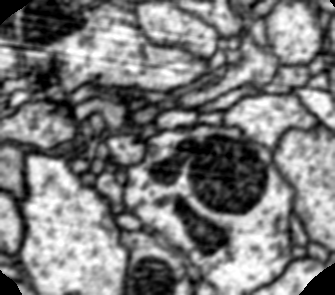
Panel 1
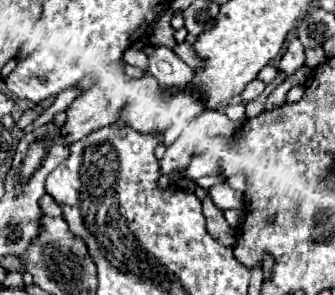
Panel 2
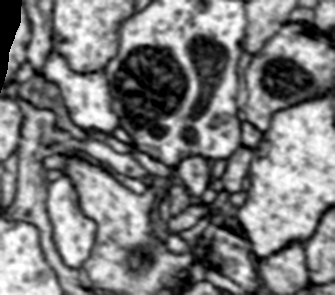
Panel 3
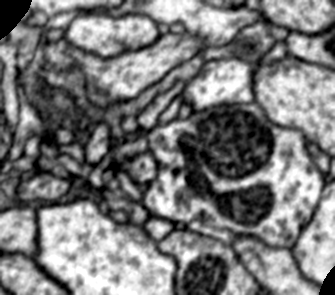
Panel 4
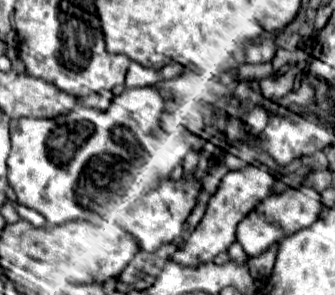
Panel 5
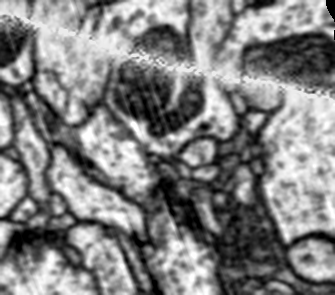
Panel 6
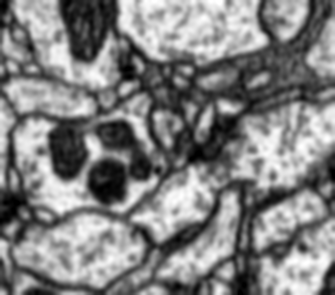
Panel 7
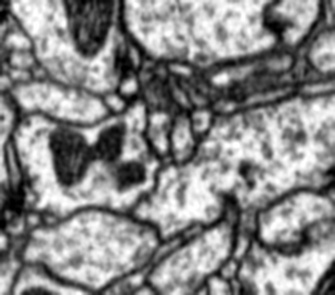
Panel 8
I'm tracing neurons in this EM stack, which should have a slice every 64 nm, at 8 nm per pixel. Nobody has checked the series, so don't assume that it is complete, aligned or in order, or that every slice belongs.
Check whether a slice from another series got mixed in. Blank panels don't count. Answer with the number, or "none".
2

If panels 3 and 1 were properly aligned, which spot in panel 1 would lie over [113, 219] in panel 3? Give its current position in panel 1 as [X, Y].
[148, 60]

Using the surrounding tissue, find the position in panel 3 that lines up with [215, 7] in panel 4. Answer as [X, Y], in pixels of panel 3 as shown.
[20, 132]

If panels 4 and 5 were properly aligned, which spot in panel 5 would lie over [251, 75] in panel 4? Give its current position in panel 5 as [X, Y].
[129, 245]

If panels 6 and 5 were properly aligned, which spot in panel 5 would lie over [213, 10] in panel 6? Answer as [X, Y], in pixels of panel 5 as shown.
[30, 95]

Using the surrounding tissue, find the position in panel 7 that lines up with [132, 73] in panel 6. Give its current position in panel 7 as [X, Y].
[93, 191]

